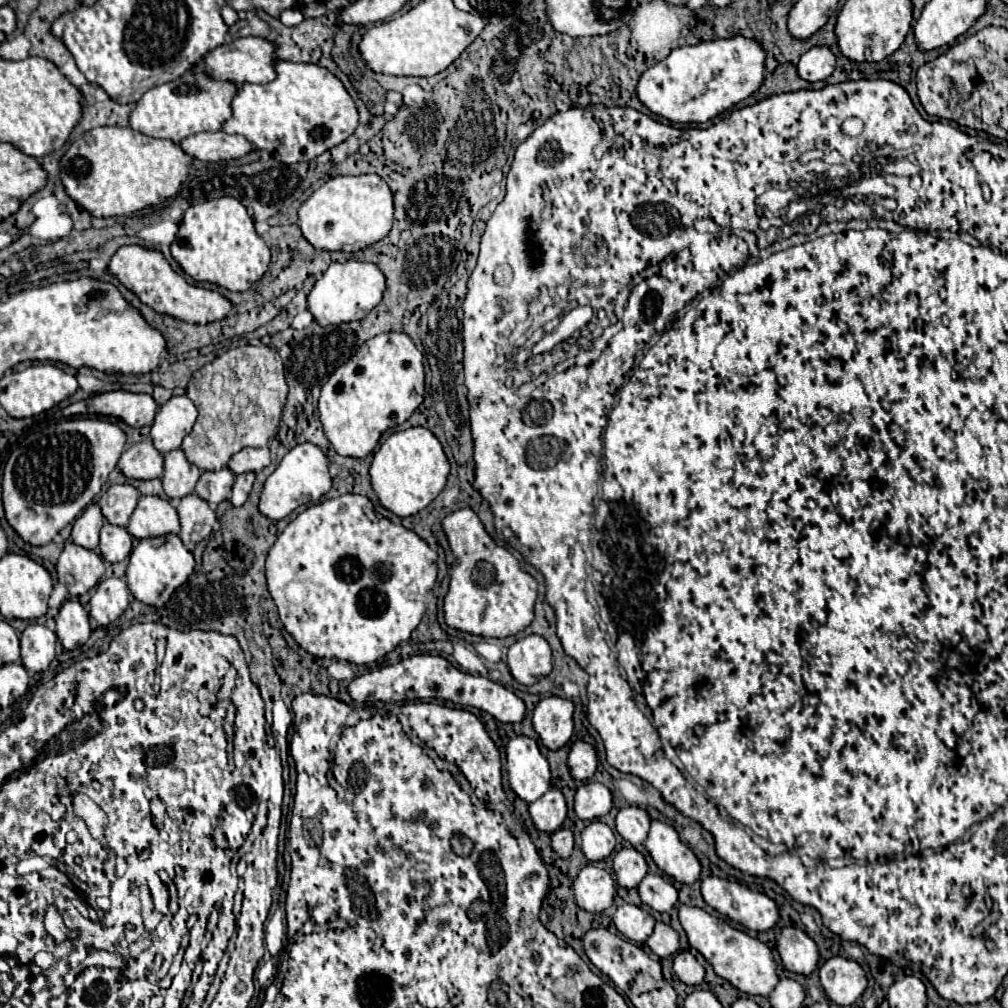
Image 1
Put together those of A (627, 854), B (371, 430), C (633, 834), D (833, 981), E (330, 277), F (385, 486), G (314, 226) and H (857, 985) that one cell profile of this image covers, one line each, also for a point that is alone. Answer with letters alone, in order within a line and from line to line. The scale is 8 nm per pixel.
A
B
C
D H
E
F
G

